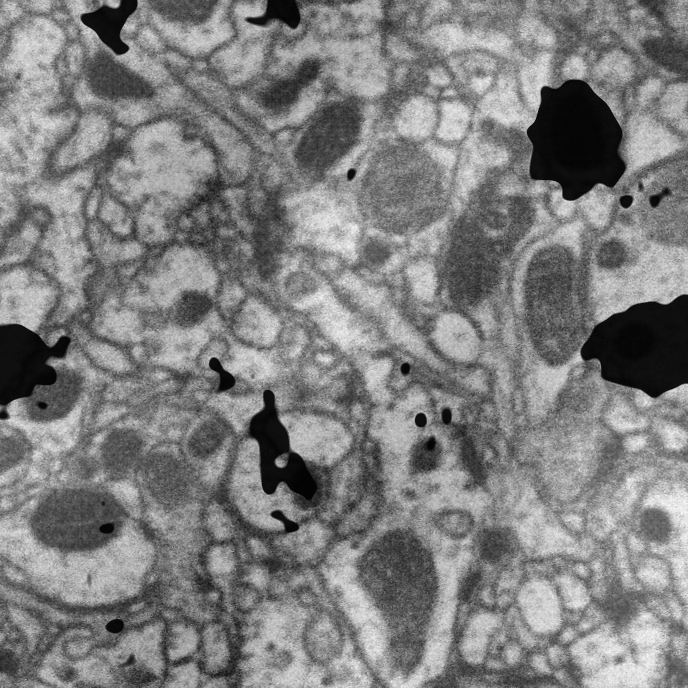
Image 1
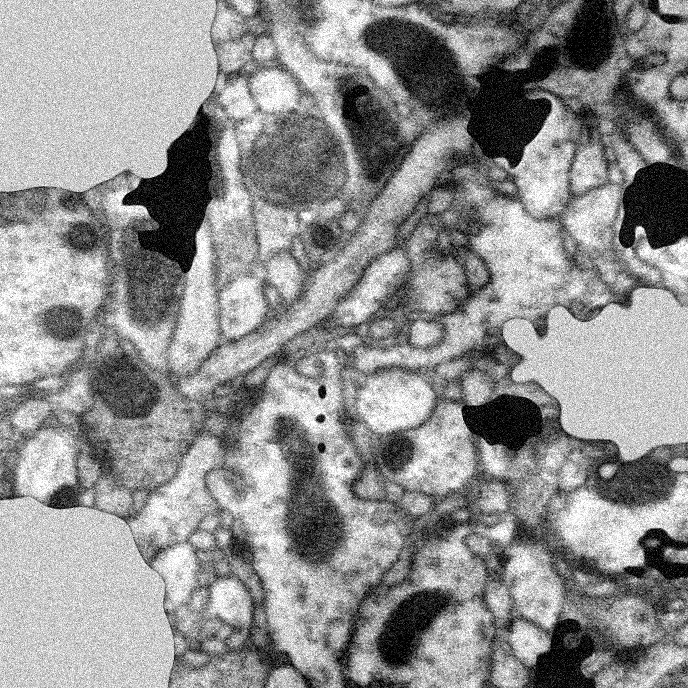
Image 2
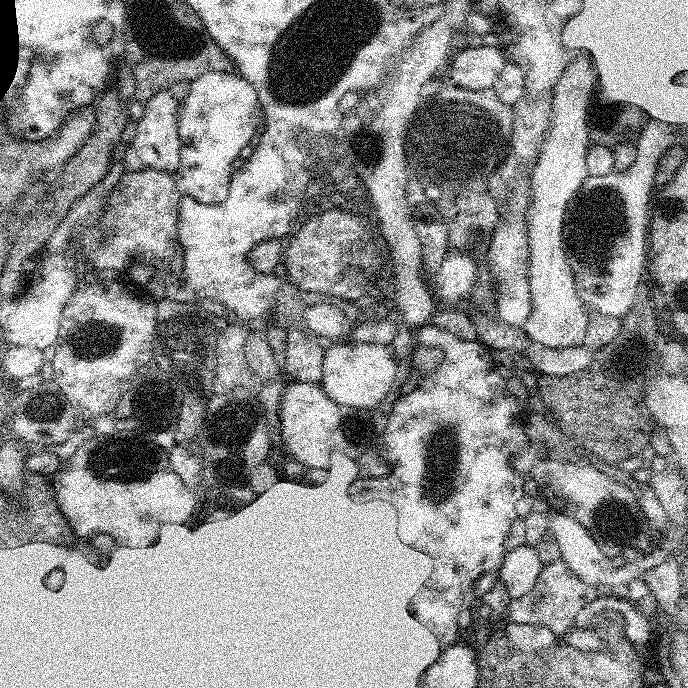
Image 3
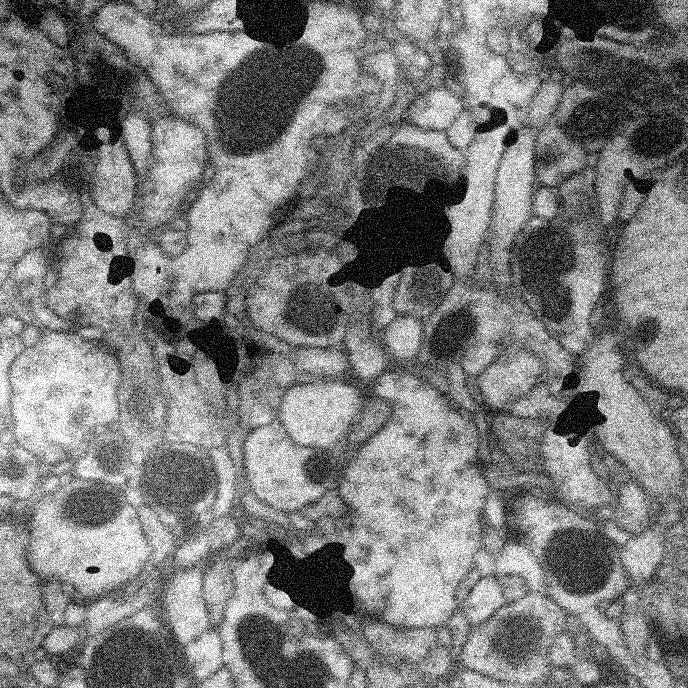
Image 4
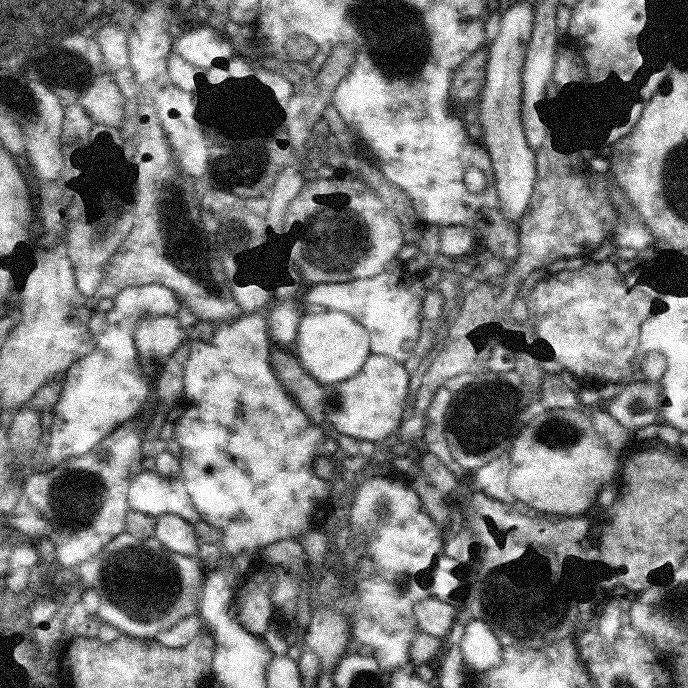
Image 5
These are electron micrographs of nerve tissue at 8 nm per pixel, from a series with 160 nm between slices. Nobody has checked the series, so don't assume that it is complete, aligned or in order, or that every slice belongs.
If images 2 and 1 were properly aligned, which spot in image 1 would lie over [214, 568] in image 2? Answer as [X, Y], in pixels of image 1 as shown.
[499, 588]

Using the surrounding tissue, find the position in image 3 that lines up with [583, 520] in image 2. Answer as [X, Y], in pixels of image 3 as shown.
[169, 504]

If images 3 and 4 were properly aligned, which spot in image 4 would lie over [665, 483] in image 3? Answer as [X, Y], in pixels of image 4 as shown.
[625, 522]

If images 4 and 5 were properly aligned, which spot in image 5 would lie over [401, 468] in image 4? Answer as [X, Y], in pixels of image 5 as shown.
[254, 406]

